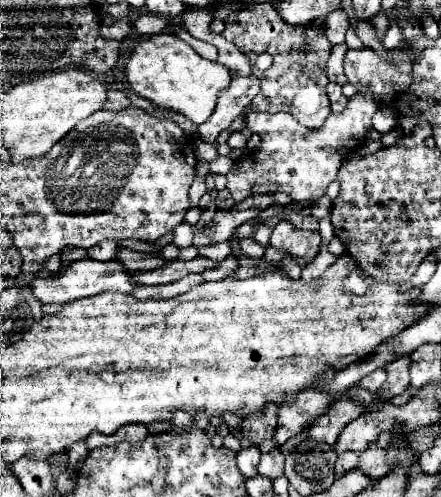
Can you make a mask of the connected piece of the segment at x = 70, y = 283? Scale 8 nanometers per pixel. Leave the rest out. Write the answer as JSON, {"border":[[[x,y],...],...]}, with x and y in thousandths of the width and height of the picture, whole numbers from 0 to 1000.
{"border":[[[190,519],[177,523],[168,531],[159,531],[136,555],[118,555],[118,559],[82,559],[73,567],[73,592],[95,608],[95,612],[150,612],[177,600],[200,600],[200,596],[218,596],[245,584],[259,588],[299,588],[299,567],[290,567],[290,543],[281,539],[277,527],[268,523],[249,523],[249,527],[222,527],[209,519]]]}

